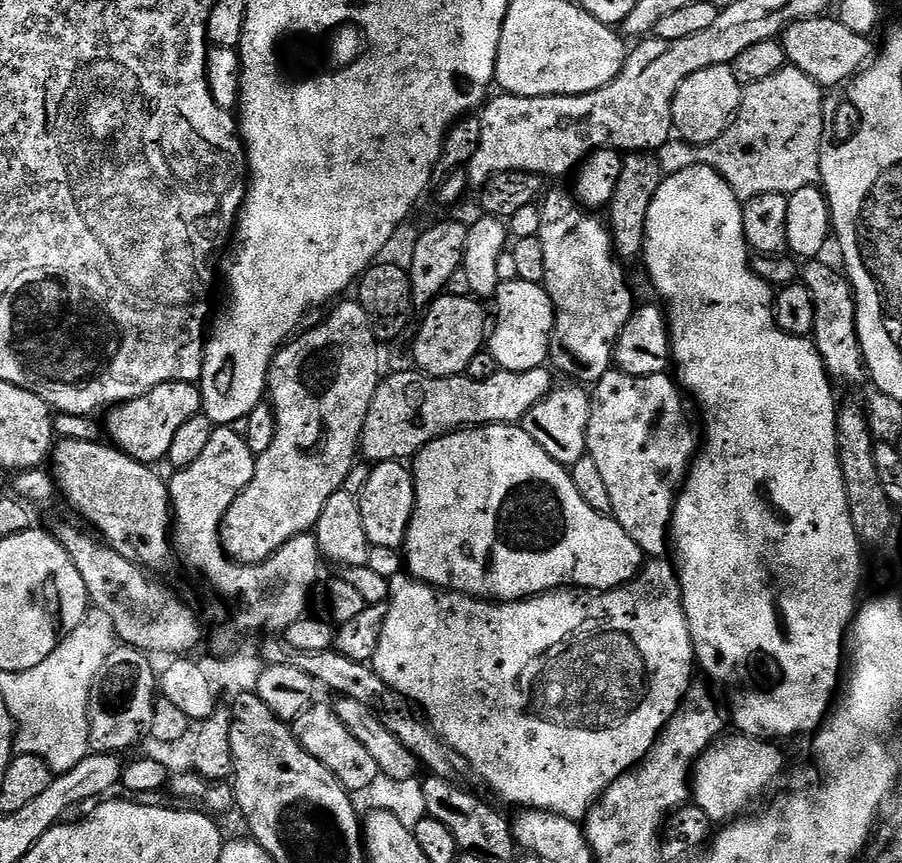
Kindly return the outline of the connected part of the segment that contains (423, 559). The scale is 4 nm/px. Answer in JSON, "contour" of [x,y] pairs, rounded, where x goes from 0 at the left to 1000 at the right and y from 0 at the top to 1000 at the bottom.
{"contour":[[[533,491],[498,501],[496,505],[478,510],[471,519],[466,520],[456,534],[455,546],[461,564],[461,585],[452,606],[452,616],[448,620],[446,641],[448,640],[449,647],[452,648],[451,662],[463,672],[488,679],[508,679],[516,685],[529,686],[532,689],[575,693],[598,683],[627,679],[629,677],[654,679],[655,681],[690,679],[700,677],[712,662],[716,645],[703,628],[703,623],[698,623],[696,615],[677,597],[655,589],[650,582],[650,577],[645,577],[645,572],[641,572],[641,563],[636,563],[633,546],[614,531],[610,531],[610,526],[605,526],[605,521],[601,521],[601,517],[596,517],[596,512],[592,512],[592,508],[588,508],[588,503],[583,503],[583,498],[579,494]]]}

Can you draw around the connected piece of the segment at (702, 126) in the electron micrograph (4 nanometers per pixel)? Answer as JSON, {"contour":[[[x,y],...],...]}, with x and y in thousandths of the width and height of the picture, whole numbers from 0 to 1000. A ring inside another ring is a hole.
{"contour":[[[808,75],[774,81],[774,86],[765,86],[765,90],[761,90],[756,100],[752,100],[745,115],[745,141],[748,152],[763,167],[788,169],[803,156],[804,151],[812,147],[812,140],[820,127],[822,115],[823,100]]]}

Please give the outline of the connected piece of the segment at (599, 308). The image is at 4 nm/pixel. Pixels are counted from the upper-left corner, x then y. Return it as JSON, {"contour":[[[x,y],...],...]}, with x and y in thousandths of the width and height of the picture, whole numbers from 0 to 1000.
{"contour":[[[609,221],[598,238],[601,248],[599,279],[601,294],[605,298],[605,317],[601,326],[604,336],[610,341],[612,353],[616,360],[614,382],[612,384],[611,421],[616,421],[618,432],[626,431],[626,437],[647,447],[660,446],[661,443],[681,422],[683,411],[683,393],[694,373],[701,367],[701,334],[696,330],[696,320],[692,316],[693,307],[683,295],[683,286],[678,283],[678,270],[675,261],[664,255],[660,244],[653,243],[639,231],[637,226],[625,222]]]}

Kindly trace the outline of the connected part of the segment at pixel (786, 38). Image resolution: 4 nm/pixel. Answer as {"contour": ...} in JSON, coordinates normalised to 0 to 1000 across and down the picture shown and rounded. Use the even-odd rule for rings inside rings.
{"contour":[[[918,16],[880,25],[867,38],[874,74],[889,81],[904,97],[908,97],[915,104],[927,102],[930,97],[939,98],[962,78],[969,65],[967,49],[961,42],[947,39],[947,35],[933,30],[931,22]]]}

